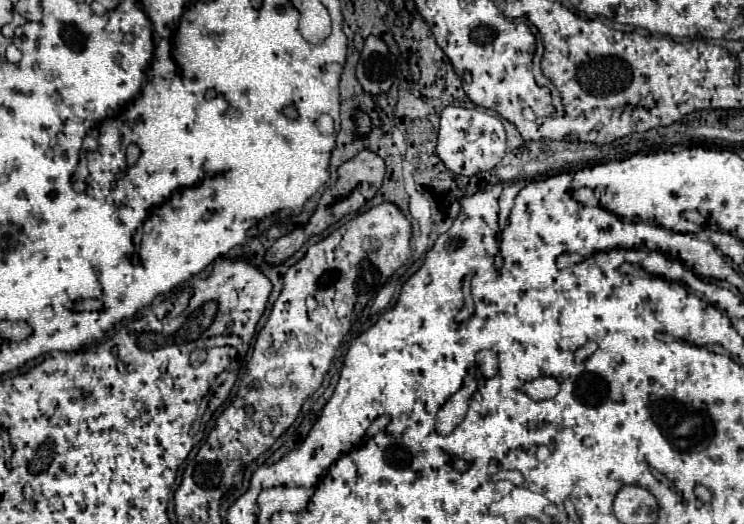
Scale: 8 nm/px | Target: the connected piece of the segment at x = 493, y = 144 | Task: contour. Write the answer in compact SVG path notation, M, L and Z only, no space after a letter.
M446 107L442 111L436 153L452 173L472 177L476 173L490 171L502 161L504 151L506 151L506 133L498 117L490 115L480 107L472 107L472 109Z

